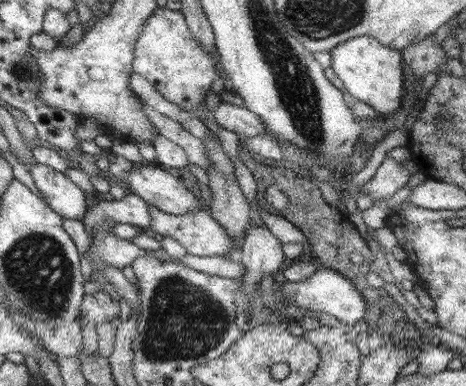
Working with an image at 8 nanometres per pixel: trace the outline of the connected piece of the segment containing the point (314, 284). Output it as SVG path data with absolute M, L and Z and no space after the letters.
M322 267L313 275L310 275L305 281L283 282L281 283L281 293L285 304L296 304L301 309L315 312L329 313L341 321L347 327L351 328L358 321L364 321L366 314L366 301L362 293L349 281L334 269Z

